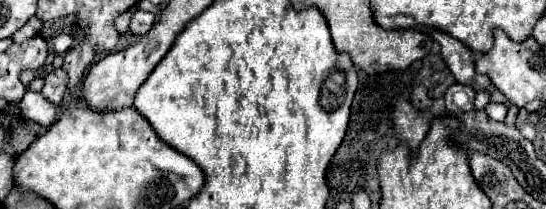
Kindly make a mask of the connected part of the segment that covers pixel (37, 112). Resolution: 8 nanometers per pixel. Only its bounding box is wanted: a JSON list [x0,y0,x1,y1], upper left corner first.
[20,90,56,128]

